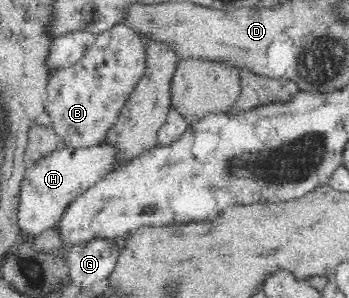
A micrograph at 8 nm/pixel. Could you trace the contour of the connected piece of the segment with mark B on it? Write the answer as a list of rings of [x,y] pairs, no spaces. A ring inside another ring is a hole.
[[[121,22],[98,34],[95,42],[76,63],[55,71],[47,88],[49,98],[45,100],[45,110],[51,118],[55,132],[64,140],[66,146],[90,147],[105,141],[109,130],[117,124],[121,110],[143,74],[145,58],[141,36],[133,27]]]

